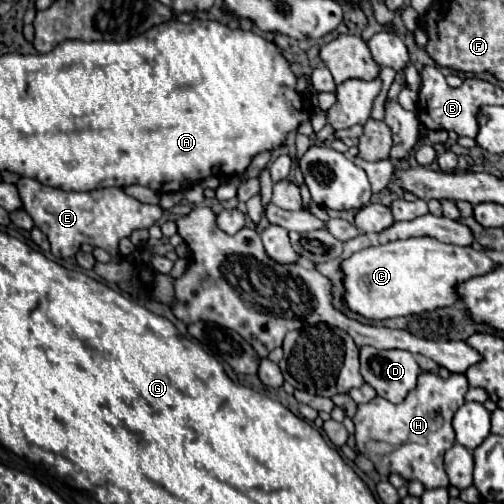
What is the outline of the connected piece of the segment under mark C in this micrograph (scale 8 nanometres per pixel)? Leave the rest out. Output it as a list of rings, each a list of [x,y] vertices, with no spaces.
[[[407,238],[377,244],[343,260],[341,268],[347,290],[343,302],[357,314],[371,320],[421,314],[455,304],[459,300],[457,286],[461,282],[483,276],[495,266],[497,262],[489,258],[487,248],[455,246],[435,238]]]

